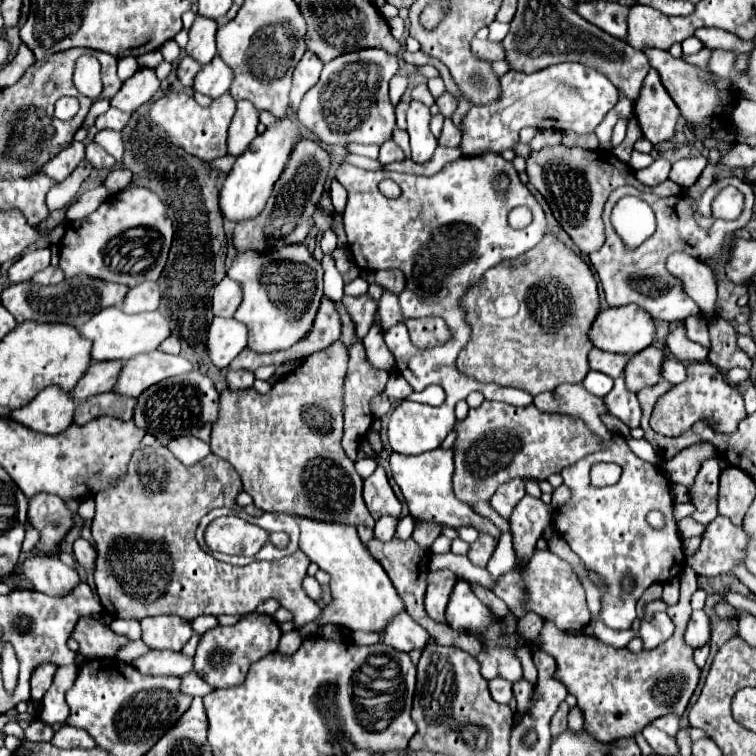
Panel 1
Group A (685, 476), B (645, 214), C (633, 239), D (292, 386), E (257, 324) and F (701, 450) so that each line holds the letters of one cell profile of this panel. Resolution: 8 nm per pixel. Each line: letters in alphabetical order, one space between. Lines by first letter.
A F
B C
D
E

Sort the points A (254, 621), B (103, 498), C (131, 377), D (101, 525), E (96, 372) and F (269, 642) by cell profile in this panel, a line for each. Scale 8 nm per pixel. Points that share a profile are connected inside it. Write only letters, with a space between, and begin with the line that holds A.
A F
B D
C
E

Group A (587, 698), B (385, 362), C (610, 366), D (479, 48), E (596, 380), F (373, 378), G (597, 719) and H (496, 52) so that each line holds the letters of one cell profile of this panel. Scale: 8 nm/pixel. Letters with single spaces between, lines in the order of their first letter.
A G
B
C
D H
E
F

